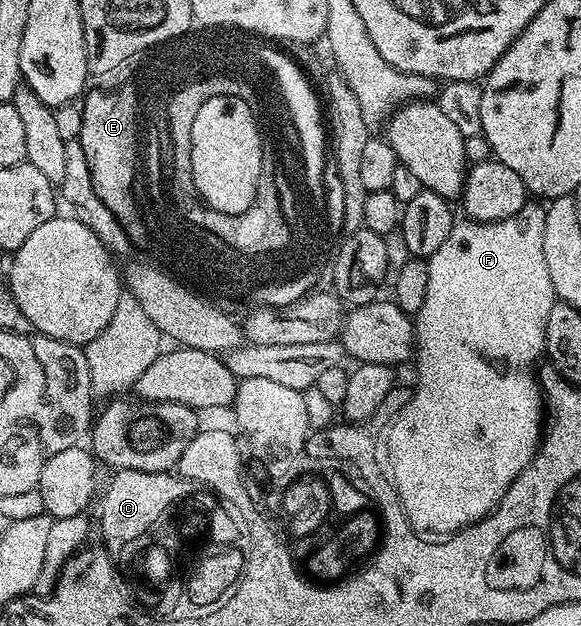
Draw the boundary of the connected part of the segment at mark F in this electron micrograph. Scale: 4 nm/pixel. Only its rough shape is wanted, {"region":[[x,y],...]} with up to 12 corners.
{"region":[[541,203],[428,257],[418,385],[384,436],[410,525],[532,462],[555,294]]}

